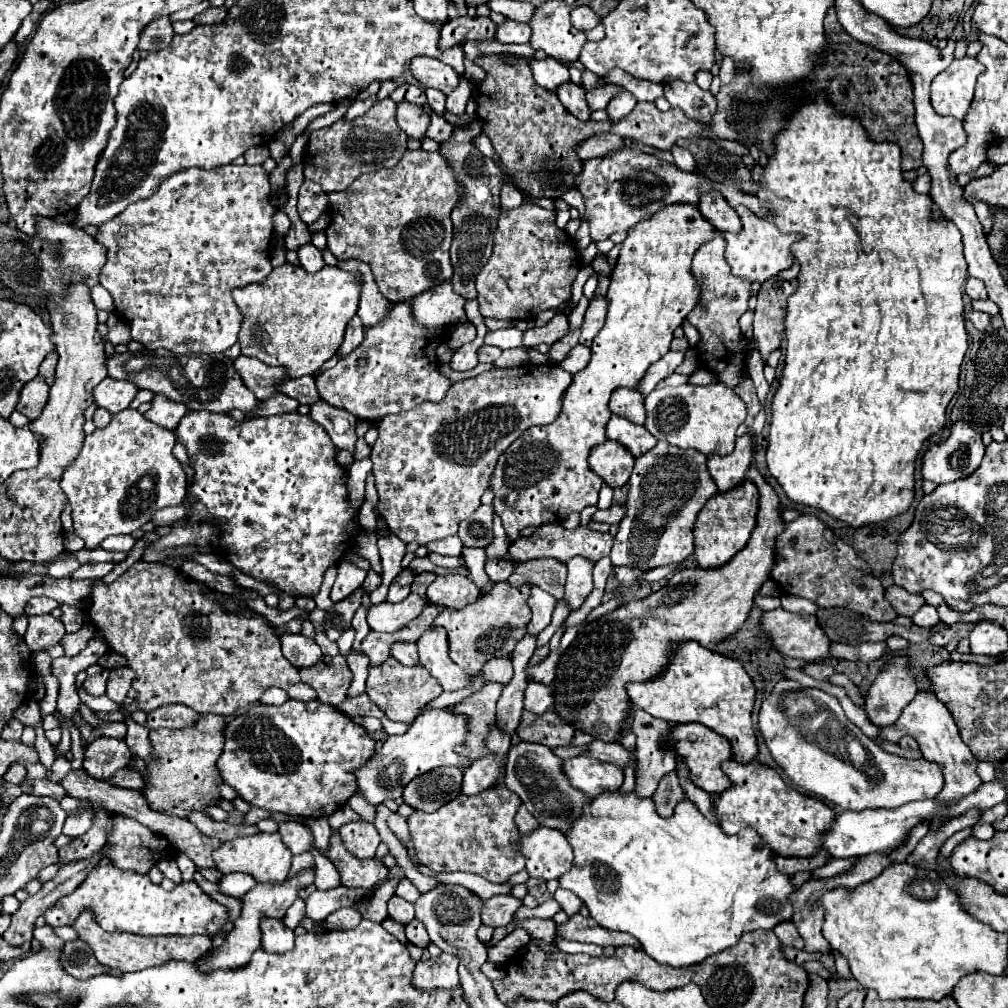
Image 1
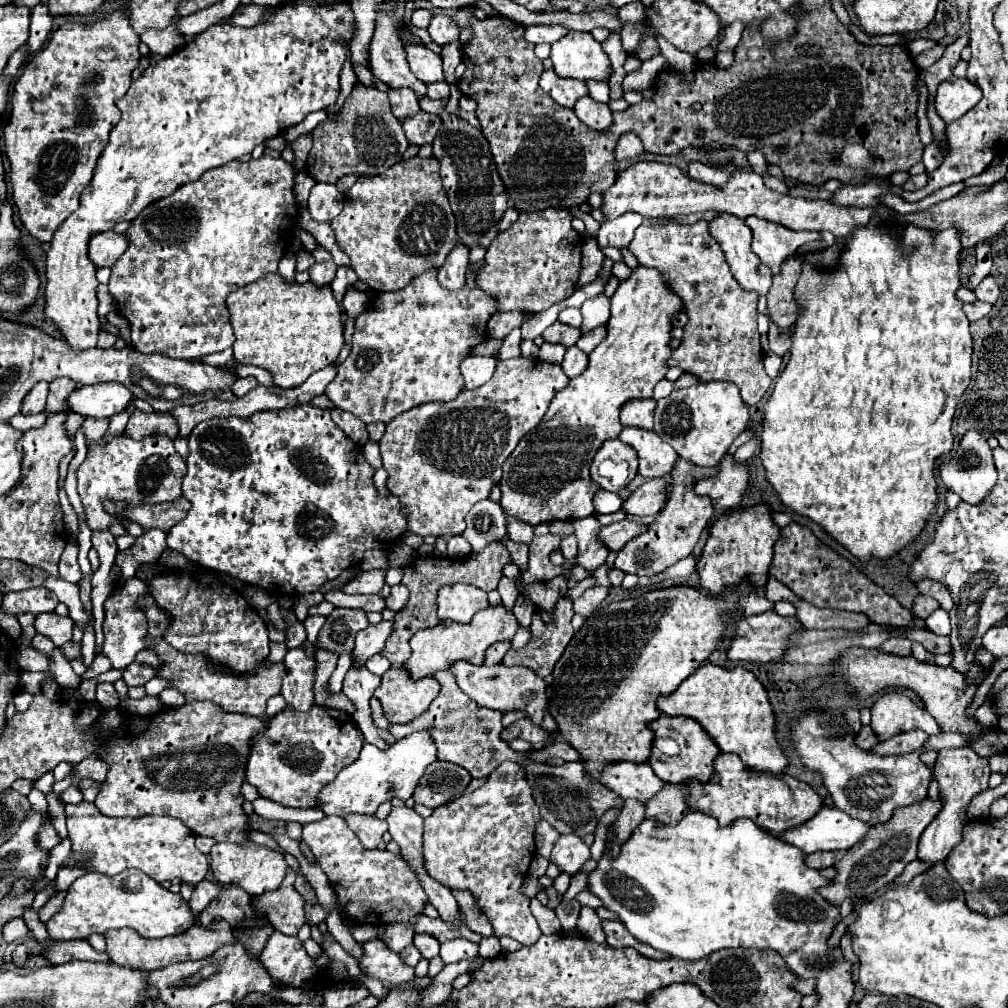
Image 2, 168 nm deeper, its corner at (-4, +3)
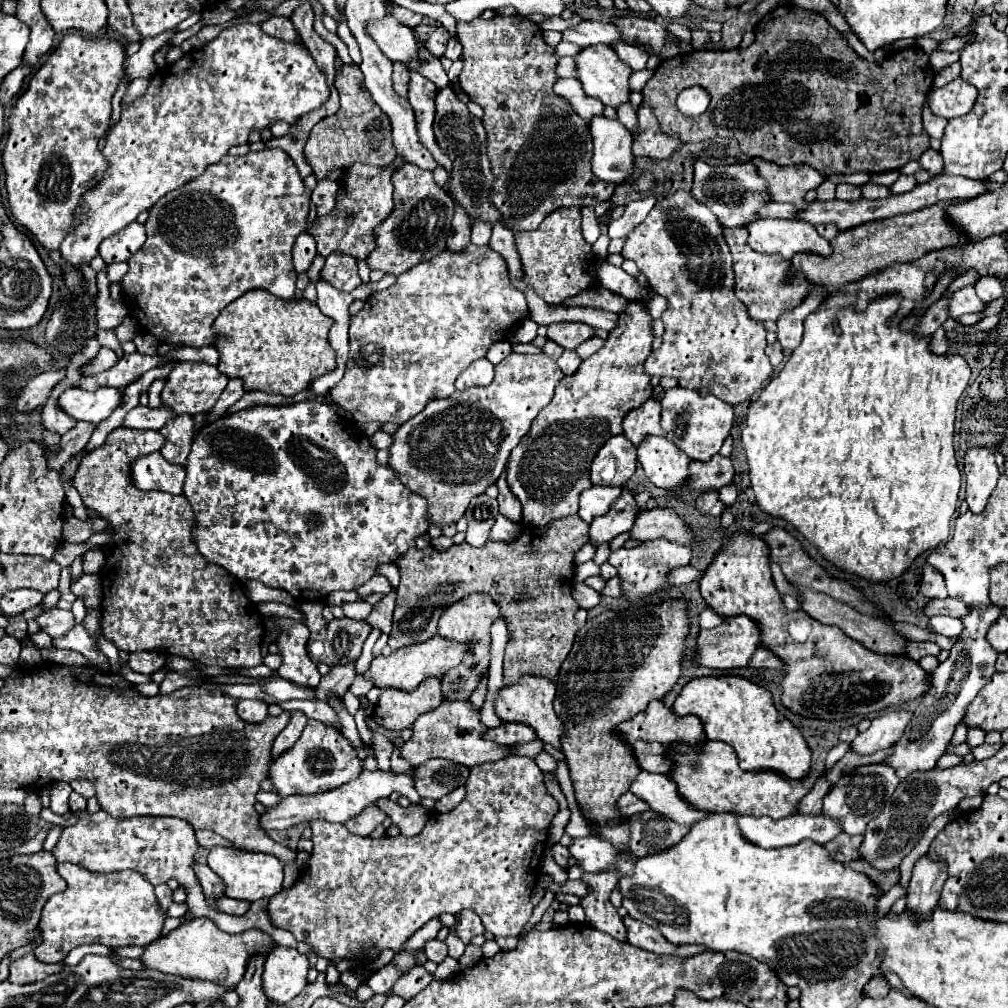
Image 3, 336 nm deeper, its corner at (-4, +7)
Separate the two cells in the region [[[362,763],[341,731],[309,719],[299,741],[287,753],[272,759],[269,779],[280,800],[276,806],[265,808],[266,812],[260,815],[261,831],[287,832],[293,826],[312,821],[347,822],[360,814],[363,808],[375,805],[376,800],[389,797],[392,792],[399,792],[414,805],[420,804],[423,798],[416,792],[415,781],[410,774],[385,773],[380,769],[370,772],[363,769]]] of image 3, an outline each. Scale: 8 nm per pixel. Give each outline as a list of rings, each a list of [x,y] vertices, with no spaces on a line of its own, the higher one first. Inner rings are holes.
[[[309,719],[299,741],[287,753],[272,759],[269,779],[280,797],[324,793],[356,781],[363,770],[362,763],[341,731]]]
[[[363,769],[356,781],[350,782],[345,786],[339,786],[334,790],[318,794],[280,797],[276,806],[265,808],[266,812],[259,817],[259,826],[261,831],[281,830],[287,832],[289,828],[298,826],[303,822],[347,822],[349,818],[354,818],[354,816],[360,814],[363,808],[375,805],[376,800],[389,797],[392,792],[399,792],[402,796],[409,798],[414,805],[419,805],[423,799],[416,792],[415,781],[412,781],[410,774],[394,774],[392,771],[385,773],[380,769],[370,772],[370,770]]]

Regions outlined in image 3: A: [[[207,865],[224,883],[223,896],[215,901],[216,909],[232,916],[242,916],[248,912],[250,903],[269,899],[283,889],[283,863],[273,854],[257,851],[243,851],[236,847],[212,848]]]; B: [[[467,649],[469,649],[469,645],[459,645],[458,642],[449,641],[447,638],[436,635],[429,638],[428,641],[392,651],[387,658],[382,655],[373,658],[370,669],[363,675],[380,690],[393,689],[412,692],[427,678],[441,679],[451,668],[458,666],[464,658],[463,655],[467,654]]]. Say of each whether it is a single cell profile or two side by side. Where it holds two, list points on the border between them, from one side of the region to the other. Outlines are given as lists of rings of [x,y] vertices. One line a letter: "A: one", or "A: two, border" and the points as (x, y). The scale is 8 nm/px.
A: two, border (223, 896), (226, 895), (233, 899), (245, 900), (249, 903)
B: one

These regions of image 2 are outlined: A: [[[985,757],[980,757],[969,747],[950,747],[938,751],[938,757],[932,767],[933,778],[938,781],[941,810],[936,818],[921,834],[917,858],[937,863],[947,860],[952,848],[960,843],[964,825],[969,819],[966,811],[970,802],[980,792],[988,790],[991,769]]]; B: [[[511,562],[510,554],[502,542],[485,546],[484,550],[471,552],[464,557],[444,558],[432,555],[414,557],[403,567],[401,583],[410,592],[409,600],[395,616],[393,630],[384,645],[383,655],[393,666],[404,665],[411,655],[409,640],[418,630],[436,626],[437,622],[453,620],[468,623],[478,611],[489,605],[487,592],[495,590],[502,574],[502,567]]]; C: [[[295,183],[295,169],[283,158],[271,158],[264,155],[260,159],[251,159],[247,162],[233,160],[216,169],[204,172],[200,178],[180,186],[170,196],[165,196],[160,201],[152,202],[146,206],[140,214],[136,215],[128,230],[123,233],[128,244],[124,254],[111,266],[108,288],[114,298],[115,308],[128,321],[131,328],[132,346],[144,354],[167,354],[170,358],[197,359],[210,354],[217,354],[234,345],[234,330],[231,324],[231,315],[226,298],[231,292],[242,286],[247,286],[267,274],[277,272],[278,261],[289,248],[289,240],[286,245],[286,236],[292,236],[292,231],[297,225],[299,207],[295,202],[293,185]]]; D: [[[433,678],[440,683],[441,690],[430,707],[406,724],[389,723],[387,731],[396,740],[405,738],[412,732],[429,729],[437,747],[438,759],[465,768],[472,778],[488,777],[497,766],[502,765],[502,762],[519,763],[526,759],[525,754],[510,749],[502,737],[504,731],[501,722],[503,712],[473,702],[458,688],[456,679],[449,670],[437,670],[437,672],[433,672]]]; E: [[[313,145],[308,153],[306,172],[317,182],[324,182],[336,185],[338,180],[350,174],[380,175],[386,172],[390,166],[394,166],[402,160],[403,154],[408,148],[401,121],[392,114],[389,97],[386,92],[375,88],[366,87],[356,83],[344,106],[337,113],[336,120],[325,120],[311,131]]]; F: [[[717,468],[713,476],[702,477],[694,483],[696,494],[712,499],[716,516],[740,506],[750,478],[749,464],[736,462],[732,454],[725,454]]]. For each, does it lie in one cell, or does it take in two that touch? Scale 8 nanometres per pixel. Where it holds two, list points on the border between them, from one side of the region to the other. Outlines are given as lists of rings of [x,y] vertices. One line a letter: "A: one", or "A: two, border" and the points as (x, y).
A: one
B: two, border (486, 592), (463, 582), (442, 585), (435, 598), (436, 614), (440, 620)
C: one
D: one
E: one
F: one

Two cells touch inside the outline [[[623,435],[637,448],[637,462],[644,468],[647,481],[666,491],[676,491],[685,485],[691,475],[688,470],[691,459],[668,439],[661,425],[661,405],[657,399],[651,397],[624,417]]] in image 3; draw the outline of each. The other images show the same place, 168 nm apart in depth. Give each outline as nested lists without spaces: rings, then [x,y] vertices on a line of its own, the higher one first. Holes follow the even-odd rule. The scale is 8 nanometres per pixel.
[[[651,397],[639,408],[630,411],[623,420],[623,435],[637,449],[648,437],[667,437],[661,425],[660,402]]]
[[[648,437],[637,449],[647,481],[666,491],[681,489],[690,478],[690,456],[668,437]]]

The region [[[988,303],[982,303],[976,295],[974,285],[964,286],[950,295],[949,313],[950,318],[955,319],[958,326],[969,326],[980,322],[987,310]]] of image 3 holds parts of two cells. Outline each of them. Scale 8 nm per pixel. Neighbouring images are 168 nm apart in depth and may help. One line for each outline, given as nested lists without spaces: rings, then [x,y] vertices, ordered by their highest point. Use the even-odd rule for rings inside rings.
[[[974,285],[964,286],[950,295],[949,317],[957,319],[962,314],[977,313],[984,305],[976,295]]]
[[[985,303],[983,309],[979,312],[962,314],[957,319],[955,319],[958,326],[969,326],[980,322],[983,319],[984,313],[987,310],[988,303]]]

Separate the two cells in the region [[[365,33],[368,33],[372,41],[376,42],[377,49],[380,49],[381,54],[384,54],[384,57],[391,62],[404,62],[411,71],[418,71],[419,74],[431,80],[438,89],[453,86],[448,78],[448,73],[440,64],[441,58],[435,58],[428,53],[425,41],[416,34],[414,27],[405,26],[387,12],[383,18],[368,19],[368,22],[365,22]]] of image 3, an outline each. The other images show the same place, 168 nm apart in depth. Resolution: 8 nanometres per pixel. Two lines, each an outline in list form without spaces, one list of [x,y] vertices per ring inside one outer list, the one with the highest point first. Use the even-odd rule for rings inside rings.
[[[388,12],[383,18],[368,19],[365,22],[365,33],[376,42],[385,58],[391,62],[404,62],[411,71],[420,68],[417,41],[411,27],[403,23]]]
[[[411,27],[411,29],[417,41],[417,57],[421,60],[420,68],[417,70],[419,74],[422,74],[422,76],[425,76],[428,80],[431,80],[438,89],[442,89],[446,86],[453,86],[448,78],[448,73],[444,70],[442,64],[440,64],[441,58],[435,58],[435,56],[428,53],[427,48],[425,48],[425,41],[420,39],[418,34],[416,34],[414,27]]]

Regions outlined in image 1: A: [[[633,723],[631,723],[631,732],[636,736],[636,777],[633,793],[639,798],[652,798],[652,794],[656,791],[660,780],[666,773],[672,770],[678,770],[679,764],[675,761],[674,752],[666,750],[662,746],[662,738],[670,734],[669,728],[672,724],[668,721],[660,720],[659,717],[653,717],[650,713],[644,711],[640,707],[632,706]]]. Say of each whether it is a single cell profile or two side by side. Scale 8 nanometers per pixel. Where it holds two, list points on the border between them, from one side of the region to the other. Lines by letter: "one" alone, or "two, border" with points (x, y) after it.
A: one

